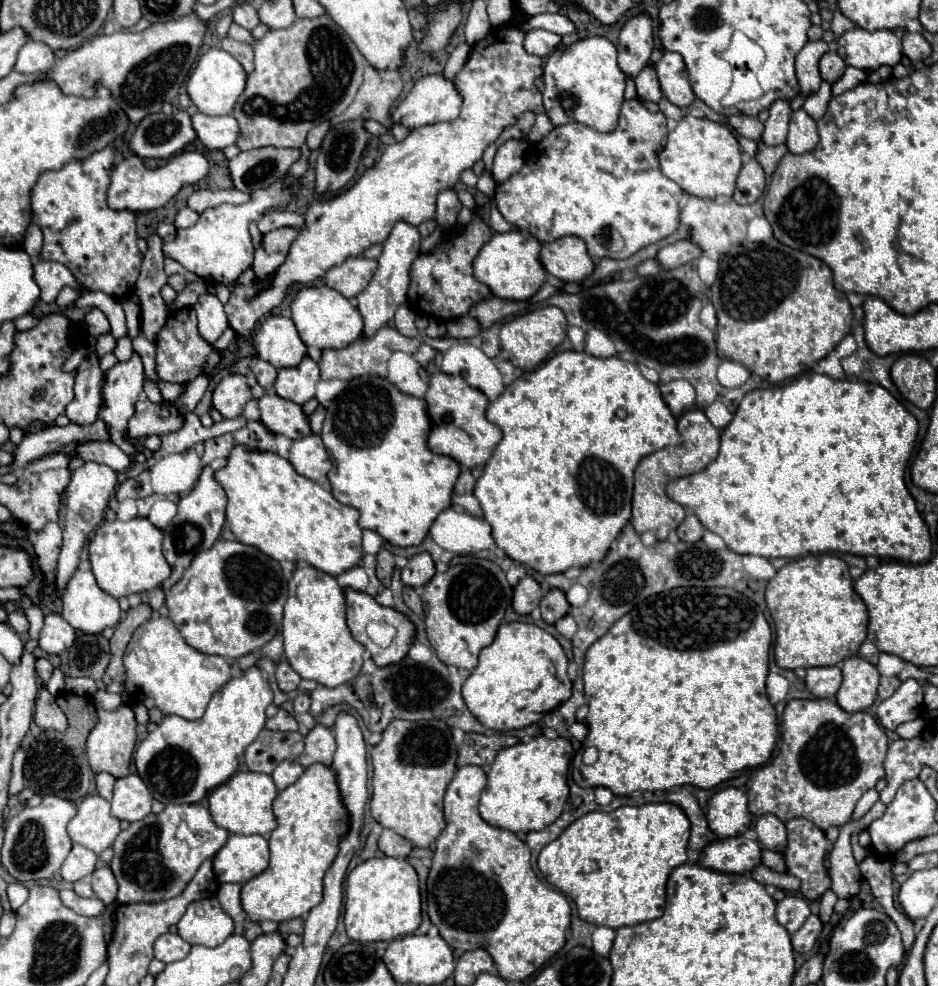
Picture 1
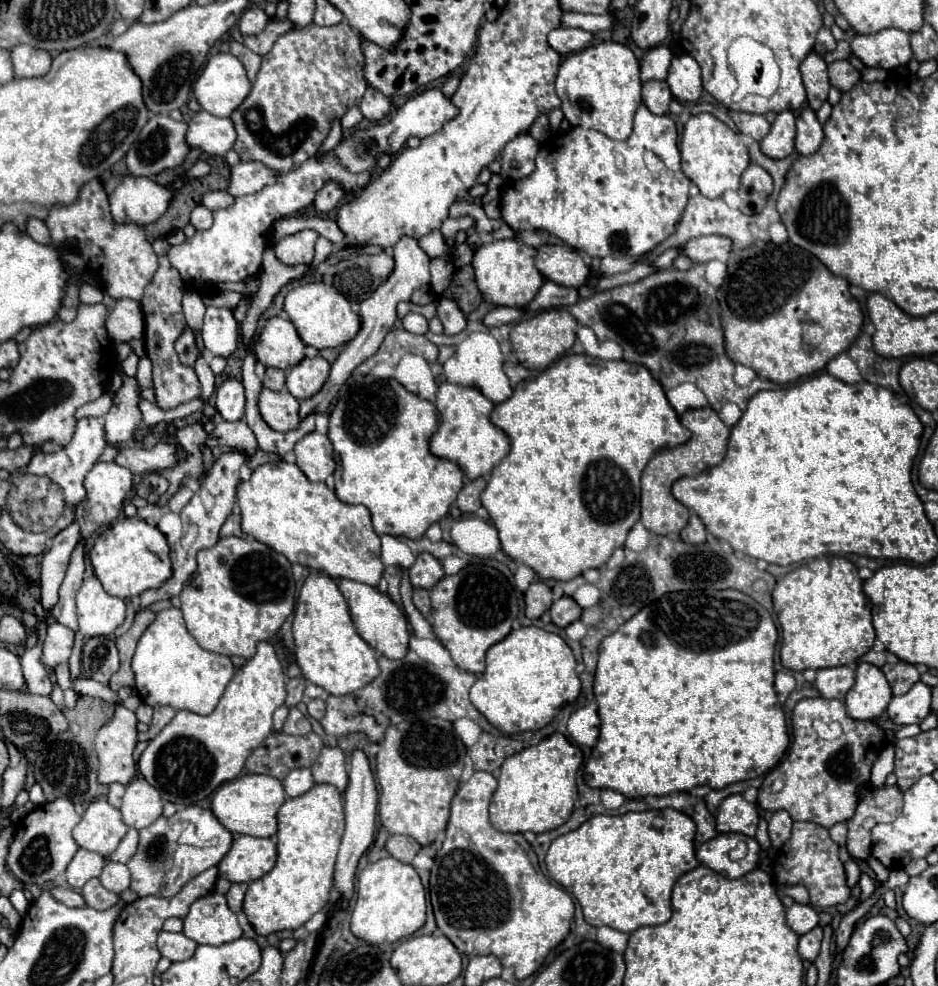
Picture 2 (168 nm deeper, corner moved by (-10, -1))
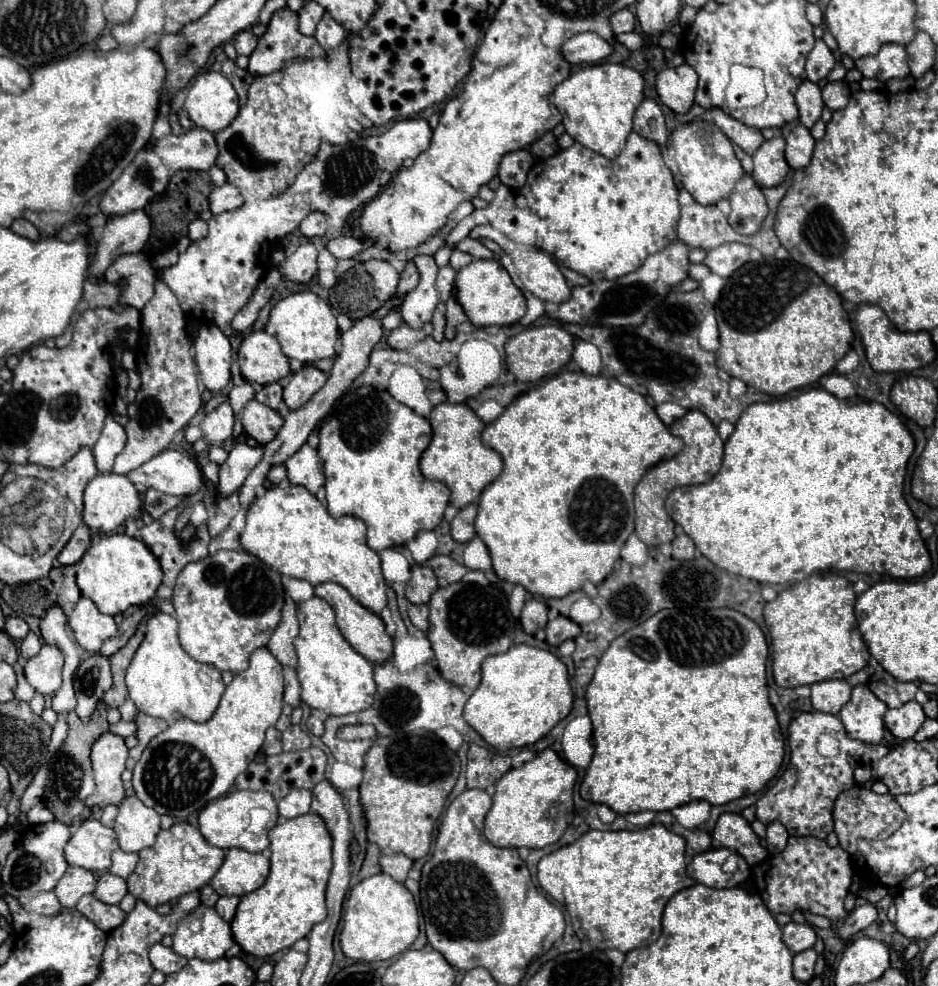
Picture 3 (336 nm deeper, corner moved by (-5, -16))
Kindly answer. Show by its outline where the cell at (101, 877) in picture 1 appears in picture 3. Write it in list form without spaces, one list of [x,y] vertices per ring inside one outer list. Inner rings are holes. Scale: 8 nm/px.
[[[106,872],[106,874],[102,874],[98,878],[94,896],[98,900],[102,900],[104,904],[120,904],[120,900],[124,898],[126,892],[128,892],[126,890],[126,880],[120,878],[120,876],[114,876],[110,872]]]

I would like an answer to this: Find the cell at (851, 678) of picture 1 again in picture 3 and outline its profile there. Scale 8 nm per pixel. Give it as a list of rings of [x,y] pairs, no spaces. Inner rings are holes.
[[[854,686],[850,702],[840,710],[840,720],[850,738],[866,744],[880,744],[884,736],[886,710],[888,706],[866,686]]]

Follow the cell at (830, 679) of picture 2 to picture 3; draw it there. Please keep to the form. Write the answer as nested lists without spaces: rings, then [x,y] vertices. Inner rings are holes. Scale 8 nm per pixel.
[[[822,680],[810,686],[812,688],[812,706],[818,712],[838,714],[840,708],[850,700],[852,686],[846,680]]]

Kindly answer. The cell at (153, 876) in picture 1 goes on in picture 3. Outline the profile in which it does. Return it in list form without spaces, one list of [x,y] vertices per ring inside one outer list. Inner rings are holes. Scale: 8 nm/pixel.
[[[178,822],[168,830],[158,832],[154,846],[140,852],[140,862],[136,870],[128,876],[128,892],[148,906],[156,908],[164,902],[178,900],[180,896],[200,890],[212,880],[224,862],[224,850],[206,844],[202,834],[188,822]]]

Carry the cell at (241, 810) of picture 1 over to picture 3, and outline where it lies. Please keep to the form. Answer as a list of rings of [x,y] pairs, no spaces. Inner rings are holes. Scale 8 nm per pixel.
[[[234,790],[230,794],[226,794],[224,798],[212,800],[198,816],[198,830],[204,836],[204,840],[210,846],[216,848],[244,848],[248,852],[262,852],[268,848],[268,830],[274,828],[278,822],[278,810],[276,810],[276,802],[270,796],[270,792],[250,792],[250,790]],[[252,808],[264,808],[268,812],[268,824],[264,826],[264,832],[250,832],[250,824],[252,824]]]

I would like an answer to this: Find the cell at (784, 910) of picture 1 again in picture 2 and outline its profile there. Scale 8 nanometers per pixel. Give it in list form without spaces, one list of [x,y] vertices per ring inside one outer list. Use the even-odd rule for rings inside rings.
[[[793,903],[793,905],[787,909],[787,925],[789,925],[797,935],[809,933],[817,923],[819,923],[819,913],[817,913],[811,905]]]

